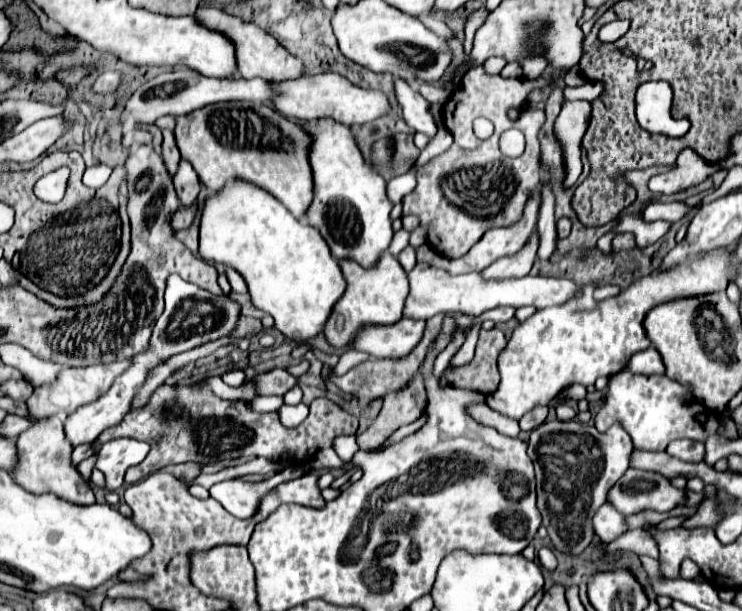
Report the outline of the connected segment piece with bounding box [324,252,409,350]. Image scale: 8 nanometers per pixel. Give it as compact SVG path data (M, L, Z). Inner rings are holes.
M385 252L381 256L379 266L373 270L365 270L355 262L341 264L343 276L347 280L347 292L343 294L341 302L333 308L331 318L327 320L324 334L327 342L333 348L353 348L357 334L365 326L391 326L403 318L403 308L407 300L407 272L401 268L395 256Z

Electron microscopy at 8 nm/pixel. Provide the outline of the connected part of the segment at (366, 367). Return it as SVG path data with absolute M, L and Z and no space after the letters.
M449 312L449 314L433 316L431 320L427 320L427 330L425 330L425 338L421 340L421 346L417 346L417 350L413 350L413 354L409 354L409 358L401 358L401 362L389 362L389 360L375 360L375 362L369 362L369 360L367 360L367 362L357 364L357 366L351 368L345 376L339 376L339 378L329 378L329 370L331 370L331 368L329 368L329 366L323 366L321 376L323 376L323 380L335 382L343 392L347 392L347 394L351 394L353 398L357 398L361 408L367 408L373 400L385 398L385 394L389 394L389 392L403 390L403 388L411 382L411 378L419 372L421 364L423 364L425 358L427 358L429 346L431 346L431 344L437 340L437 336L441 334L441 326L443 326L443 320L445 320L447 316L451 316L451 318L457 322L457 330L465 330L465 328L469 328L471 322L473 322L473 318L469 318L469 316L463 314L463 312Z

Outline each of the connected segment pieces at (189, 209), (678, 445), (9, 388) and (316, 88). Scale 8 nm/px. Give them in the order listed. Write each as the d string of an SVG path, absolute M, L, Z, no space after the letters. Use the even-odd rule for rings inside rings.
M197 200L189 206L179 206L177 212L173 214L171 218L171 228L173 232L179 232L179 230L185 230L193 224L193 218L195 218L195 212L197 212Z
M677 440L667 446L667 454L683 460L683 462L701 462L705 454L705 446L693 440Z
M25 380L21 382L5 382L5 392L13 398L13 400L27 400L33 392L33 386Z
M335 72L307 76L307 78L299 78L293 82L283 82L281 90L285 90L285 94L281 94L281 98L277 98L277 102L275 102L277 110L281 114L285 114L287 118L295 118L301 122L315 122L321 118L333 118L335 122L341 122L345 126L353 126L353 124L373 122L373 120L383 118L391 112L389 98L383 90L359 88L359 86L351 84L345 76L339 76Z

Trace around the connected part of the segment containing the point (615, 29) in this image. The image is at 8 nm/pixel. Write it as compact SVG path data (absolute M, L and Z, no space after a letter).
M615 20L615 22L609 22L605 24L601 30L599 30L598 38L601 42L613 43L615 40L619 40L631 26L631 20Z

